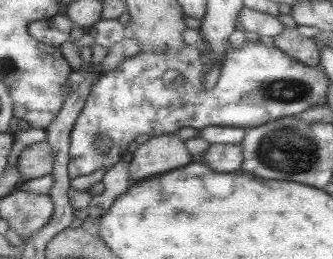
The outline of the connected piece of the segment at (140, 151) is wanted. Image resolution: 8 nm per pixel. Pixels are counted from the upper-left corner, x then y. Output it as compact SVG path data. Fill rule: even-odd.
M174 133L149 138L133 152L129 184L186 166L191 162L186 142Z

